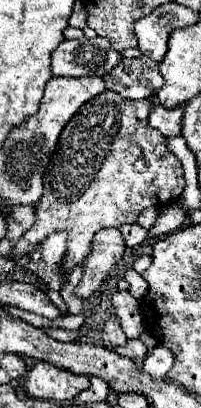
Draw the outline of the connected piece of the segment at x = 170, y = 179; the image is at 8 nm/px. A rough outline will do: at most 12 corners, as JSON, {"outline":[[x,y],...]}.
{"outline":[[104,90],[64,126],[16,262],[68,232],[64,270],[102,228],[184,190],[150,100]]}

